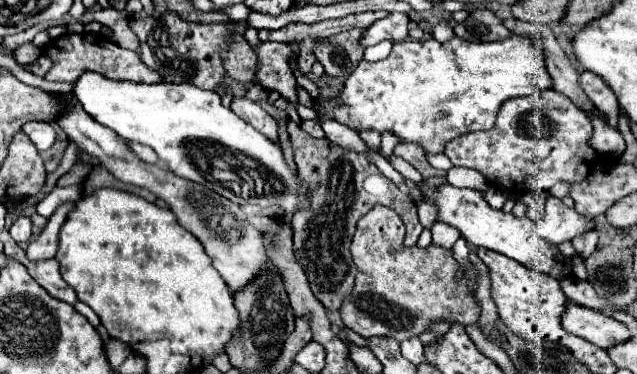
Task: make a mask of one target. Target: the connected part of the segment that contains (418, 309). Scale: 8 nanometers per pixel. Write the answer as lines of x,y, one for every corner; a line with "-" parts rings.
374,206
364,218
358,220
358,228
356,228
356,234
354,234
352,246
350,246
352,260
354,260
358,272
356,272
354,290
342,300
342,306
340,306
340,316
342,316
344,326
354,330
362,338
390,336
390,338
396,338
398,342
402,342
406,338
418,336
434,320
440,320
440,318
460,322
464,326
478,322
480,306
478,306
478,300
474,298
474,290
476,290
474,266
470,264
466,268
462,282
454,284
454,274
456,274
458,266
452,260
450,250
436,248
434,244
430,244
426,250
422,250
418,246
404,248
402,242
404,242
404,222
392,208

